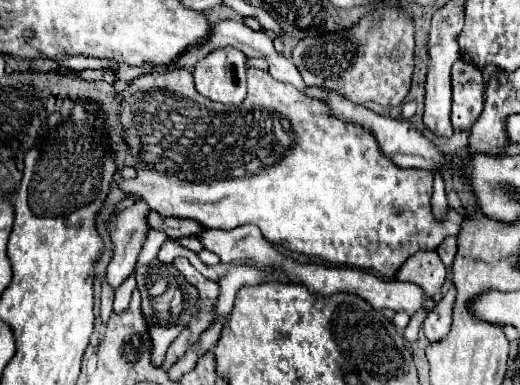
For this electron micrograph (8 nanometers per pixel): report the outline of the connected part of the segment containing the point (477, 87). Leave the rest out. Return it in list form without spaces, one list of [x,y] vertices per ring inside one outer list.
[[[458,60],[452,66],[452,126],[470,130],[484,106],[484,78],[476,66]]]

